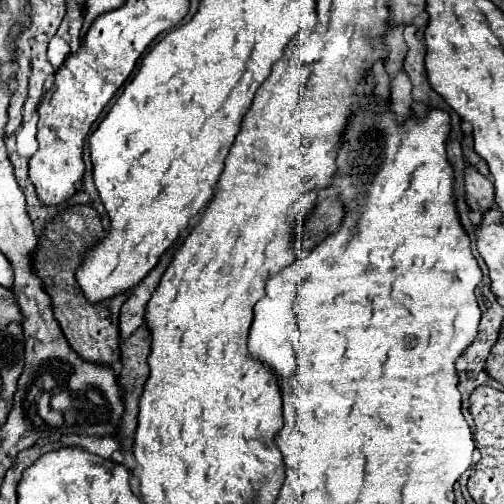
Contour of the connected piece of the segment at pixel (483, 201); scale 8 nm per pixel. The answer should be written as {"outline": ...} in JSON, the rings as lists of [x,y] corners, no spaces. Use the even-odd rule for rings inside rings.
{"outline":[[[472,166],[464,170],[466,176],[466,200],[472,210],[478,210],[480,214],[486,214],[494,206],[494,184],[478,174]]]}

